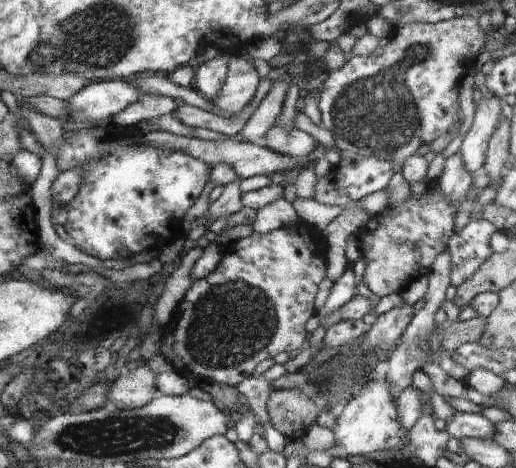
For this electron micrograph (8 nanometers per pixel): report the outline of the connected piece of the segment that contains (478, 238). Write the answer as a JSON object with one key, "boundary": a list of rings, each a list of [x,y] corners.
{"boundary":[[[480,220],[464,225],[446,243],[450,253],[450,281],[455,288],[470,279],[480,265],[493,253],[489,243],[492,233],[497,231],[490,221]]]}

